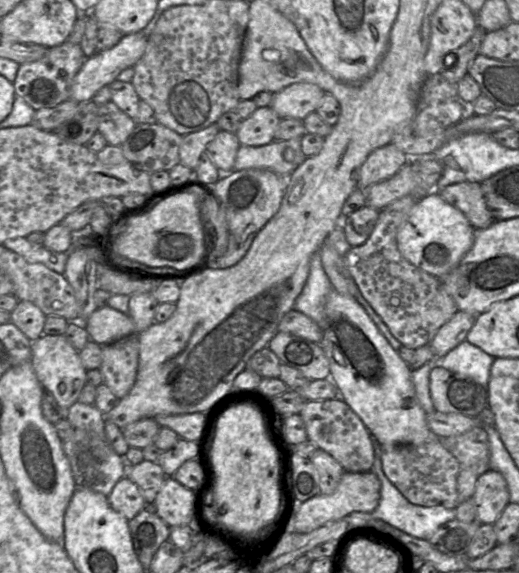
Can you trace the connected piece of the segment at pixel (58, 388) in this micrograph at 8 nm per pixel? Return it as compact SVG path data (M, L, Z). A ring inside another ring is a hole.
M43 334L37 340L32 341L31 361L37 379L44 390L50 392L57 403L67 410L80 396L86 385L87 370L82 365L79 351L68 341L65 335Z

